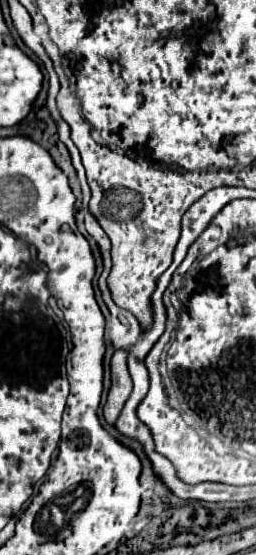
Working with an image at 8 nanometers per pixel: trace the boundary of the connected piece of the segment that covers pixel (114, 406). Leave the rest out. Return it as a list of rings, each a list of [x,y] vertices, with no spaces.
[[[116,350],[110,368],[112,368],[112,388],[104,404],[104,418],[106,422],[114,424],[124,402],[132,392],[132,376],[128,372],[128,350]]]

